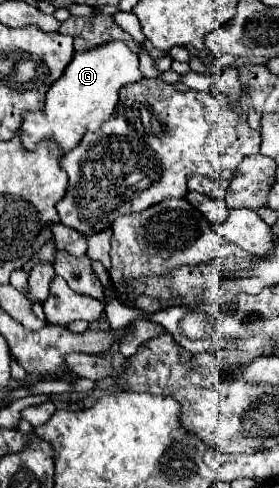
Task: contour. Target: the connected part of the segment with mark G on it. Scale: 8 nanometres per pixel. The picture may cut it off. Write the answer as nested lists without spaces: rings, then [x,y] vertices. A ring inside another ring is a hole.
[[[111,41],[107,45],[75,53],[65,73],[49,87],[45,107],[23,115],[21,139],[25,149],[33,149],[41,139],[53,139],[61,143],[65,151],[71,151],[87,131],[97,131],[113,115],[119,89],[141,79],[143,73],[139,71],[139,57],[125,41]]]

